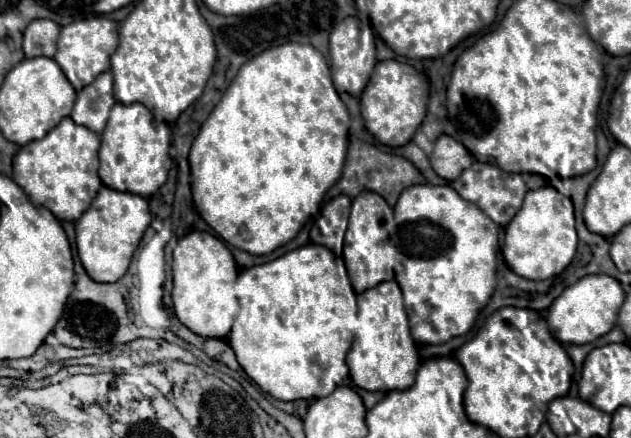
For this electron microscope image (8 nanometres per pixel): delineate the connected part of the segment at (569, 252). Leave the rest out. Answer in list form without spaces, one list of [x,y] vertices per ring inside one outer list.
[[[551,185],[527,191],[521,209],[505,229],[503,257],[507,265],[521,277],[549,279],[553,275],[559,275],[571,263],[575,249],[577,249],[577,233],[575,233],[571,199],[561,195]]]

